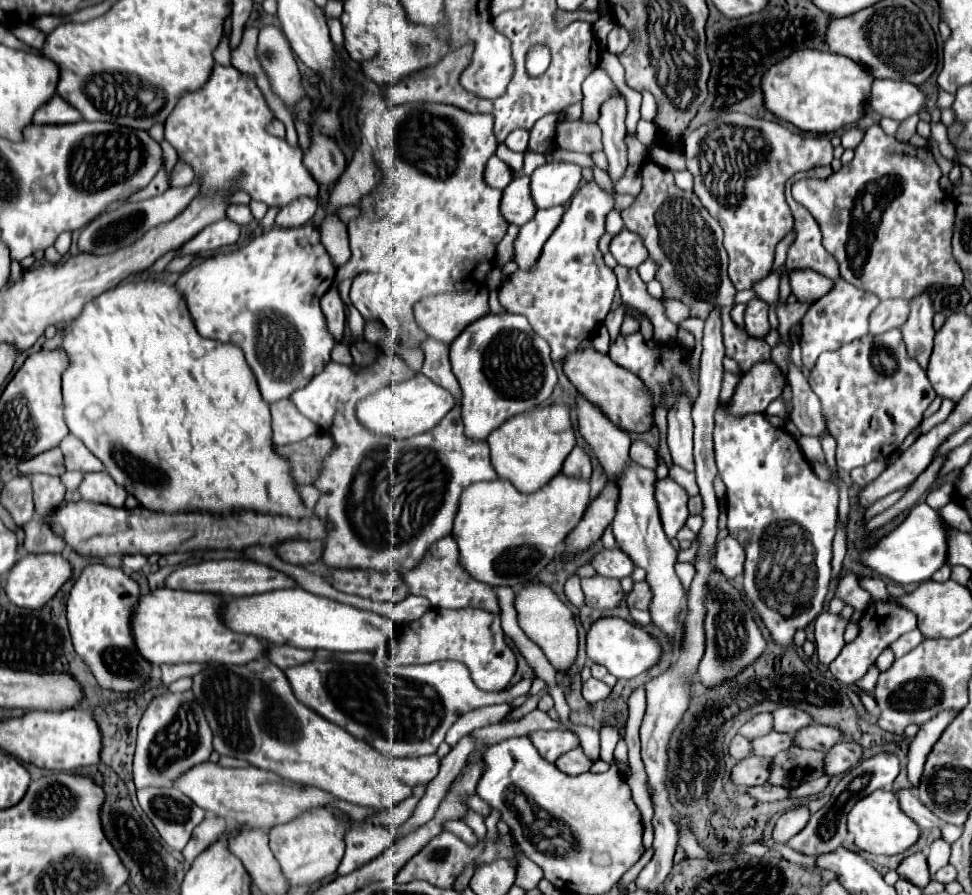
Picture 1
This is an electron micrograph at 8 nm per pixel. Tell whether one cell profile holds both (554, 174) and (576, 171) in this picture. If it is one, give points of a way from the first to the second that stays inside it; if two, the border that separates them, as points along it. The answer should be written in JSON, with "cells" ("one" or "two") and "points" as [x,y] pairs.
{"cells":"one","points":[[565,171]]}

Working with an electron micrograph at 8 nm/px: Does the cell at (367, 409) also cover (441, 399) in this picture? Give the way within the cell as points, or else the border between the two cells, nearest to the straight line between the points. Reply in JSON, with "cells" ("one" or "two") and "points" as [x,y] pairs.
{"cells":"one","points":[[371,410]]}

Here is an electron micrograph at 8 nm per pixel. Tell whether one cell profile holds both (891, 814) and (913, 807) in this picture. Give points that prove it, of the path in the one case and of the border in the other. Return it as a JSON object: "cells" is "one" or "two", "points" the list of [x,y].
{"cells":"two","points":[[895,792],[895,795],[898,797],[899,807],[903,809],[904,814],[907,814],[908,818],[911,818],[919,826],[919,829],[921,829]]}

